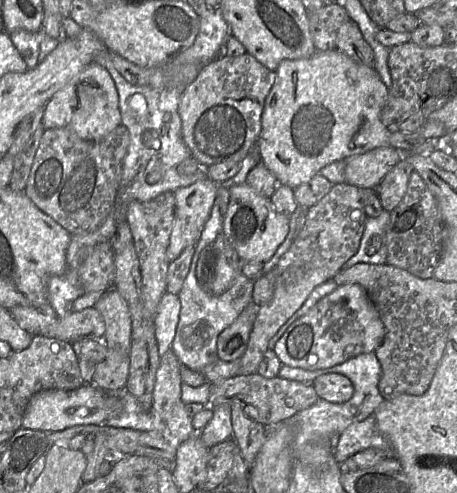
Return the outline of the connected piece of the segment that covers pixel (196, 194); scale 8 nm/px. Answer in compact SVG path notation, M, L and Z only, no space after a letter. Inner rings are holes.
M206 176L174 192L175 218L167 248L169 262L178 258L185 248L198 242L216 202L218 185Z

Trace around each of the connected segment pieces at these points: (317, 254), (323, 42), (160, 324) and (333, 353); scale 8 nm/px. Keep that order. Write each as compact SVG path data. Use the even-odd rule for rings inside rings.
M346 182L336 183L318 203L306 209L304 225L290 249L281 256L276 266L265 273L273 286L273 297L260 306L247 349L240 358L239 374L257 373L270 339L301 308L316 287L332 280L356 254L367 218L365 197L373 193L376 189L363 189Z
M328 3L318 10L308 11L307 15L317 51L335 49L338 29L349 19L344 7L339 3Z
M166 291L159 302L153 318L155 338L160 357L172 349L180 308L181 304L178 295Z
M359 284L339 285L295 320L276 342L273 351L282 365L317 370L341 364L380 347L385 328L366 291Z

